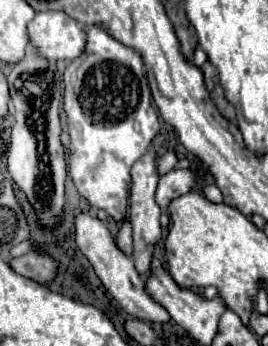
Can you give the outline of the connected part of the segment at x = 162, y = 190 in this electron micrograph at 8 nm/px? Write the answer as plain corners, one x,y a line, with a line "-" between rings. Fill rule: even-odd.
172,169
170,173
160,177
158,191
156,191
156,201
162,207
162,211
166,211
166,205
172,199
192,191
196,185
198,185
196,171
192,171
192,169

